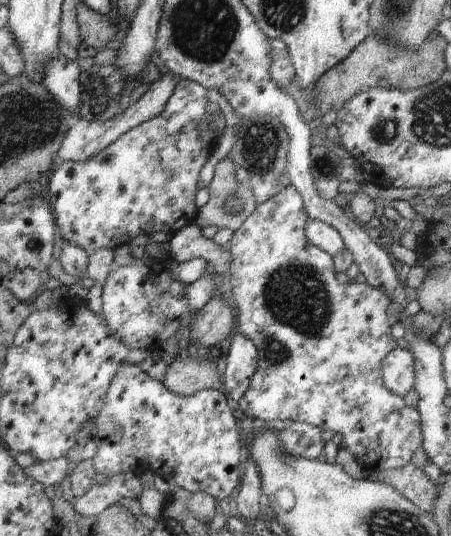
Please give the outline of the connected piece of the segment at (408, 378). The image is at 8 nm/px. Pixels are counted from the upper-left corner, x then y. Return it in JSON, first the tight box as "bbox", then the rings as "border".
{"bbox":[380,346,414,397],"border":[[[397,346],[382,359],[380,375],[388,391],[404,397],[414,390],[414,355]]]}

